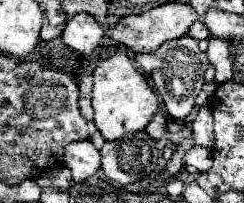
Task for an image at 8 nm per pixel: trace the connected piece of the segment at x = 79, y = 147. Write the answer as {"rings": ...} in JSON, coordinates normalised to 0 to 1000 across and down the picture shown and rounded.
{"rings":[[[365,690],[291,700],[266,729],[258,808],[266,828],[291,837],[307,897],[340,897],[414,828],[414,768],[406,768],[406,739]]]}

